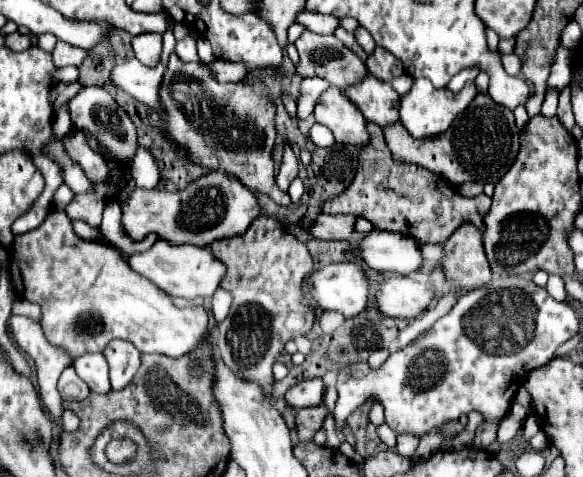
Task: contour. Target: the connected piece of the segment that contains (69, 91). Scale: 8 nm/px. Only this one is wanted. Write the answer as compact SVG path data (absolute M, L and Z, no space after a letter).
M73 81L73 83L63 83L63 85L57 85L55 89L53 89L53 93L49 95L49 99L51 99L51 105L53 105L53 109L57 111L63 103L67 103L71 97L75 97L79 91L83 89L83 85L79 83L79 81Z

